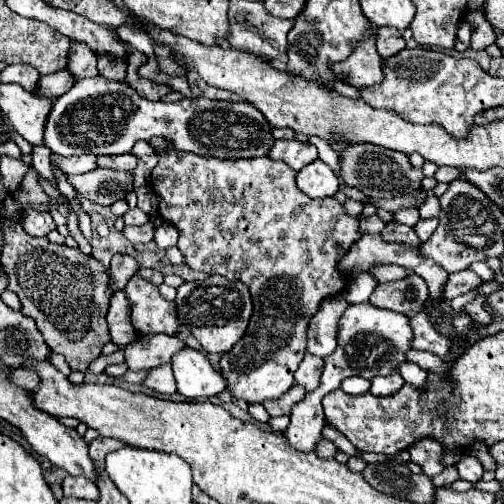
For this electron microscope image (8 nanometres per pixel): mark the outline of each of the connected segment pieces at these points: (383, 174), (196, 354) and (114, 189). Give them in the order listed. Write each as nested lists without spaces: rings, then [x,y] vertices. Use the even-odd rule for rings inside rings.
[[[371,143],[347,147],[341,155],[341,173],[343,173],[343,183],[357,187],[367,197],[383,197],[383,199],[415,193],[417,189],[421,189],[421,181],[425,179],[423,171],[413,167],[405,153],[377,147]]]
[[[185,345],[185,349],[173,357],[171,365],[177,391],[185,397],[213,397],[225,391],[227,381],[217,371],[213,371],[209,359],[201,351],[189,345]]]
[[[93,169],[85,175],[67,177],[67,181],[79,195],[99,205],[111,205],[133,191],[133,173],[129,171]]]

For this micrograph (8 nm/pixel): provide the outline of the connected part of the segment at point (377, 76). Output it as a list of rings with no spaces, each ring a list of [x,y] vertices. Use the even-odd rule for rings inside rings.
[[[375,39],[361,41],[347,61],[333,65],[337,77],[357,89],[367,89],[383,81],[383,59],[377,55]]]

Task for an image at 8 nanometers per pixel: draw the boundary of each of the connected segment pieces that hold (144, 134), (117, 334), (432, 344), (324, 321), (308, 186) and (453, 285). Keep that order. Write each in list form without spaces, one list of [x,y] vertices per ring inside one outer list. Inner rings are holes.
[[[103,75],[79,79],[75,85],[55,99],[53,109],[45,123],[45,147],[51,149],[57,155],[123,155],[131,153],[135,141],[149,141],[151,137],[165,137],[175,143],[175,149],[179,151],[191,151],[203,157],[219,157],[219,159],[251,159],[251,157],[263,157],[269,153],[273,145],[271,125],[265,121],[265,117],[249,103],[227,103],[227,101],[211,101],[211,99],[183,99],[177,103],[163,103],[163,101],[149,101],[135,93],[127,83],[123,81],[111,81]]]
[[[115,291],[111,297],[111,307],[107,313],[109,321],[109,331],[111,331],[111,341],[125,347],[131,341],[137,339],[137,329],[133,327],[131,321],[131,301],[127,299],[125,291]]]
[[[425,311],[413,315],[409,319],[409,325],[413,329],[413,349],[415,351],[429,351],[429,353],[435,353],[439,357],[447,355],[449,339],[441,337],[435,331],[435,327],[433,327],[433,323]]]
[[[333,295],[327,297],[319,311],[313,315],[313,319],[309,321],[309,329],[307,329],[307,353],[317,355],[317,357],[325,357],[329,353],[335,351],[335,333],[337,333],[337,321],[341,317],[341,313],[345,311],[347,301],[343,295]]]
[[[315,159],[297,173],[297,187],[311,199],[331,197],[339,191],[339,179],[321,159]]]
[[[461,271],[461,273],[451,273],[445,287],[443,287],[443,293],[441,293],[441,301],[451,301],[455,299],[457,295],[463,295],[475,287],[479,287],[483,281],[473,273],[473,271]]]

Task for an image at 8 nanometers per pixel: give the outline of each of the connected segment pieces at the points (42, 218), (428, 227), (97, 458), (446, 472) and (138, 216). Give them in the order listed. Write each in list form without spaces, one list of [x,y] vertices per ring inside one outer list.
[[[27,209],[21,217],[21,227],[25,229],[25,233],[33,235],[33,237],[45,237],[49,231],[53,231],[57,225],[55,221],[49,217],[49,213],[41,213],[41,211],[33,211]]]
[[[421,219],[413,229],[421,241],[427,241],[433,235],[433,231],[437,229],[437,219]]]
[[[99,437],[99,439],[95,439],[95,441],[91,441],[91,443],[89,443],[89,457],[93,459],[93,463],[101,465],[101,463],[105,461],[105,455],[107,455],[109,451],[119,449],[121,445],[125,445],[125,443],[123,443],[123,441],[119,441],[119,439]]]
[[[454,466],[445,468],[439,475],[432,478],[432,483],[435,487],[451,485],[459,480],[459,474]]]
[[[135,207],[123,215],[123,221],[125,221],[125,225],[143,225],[149,221],[149,215],[143,213],[139,207]]]

